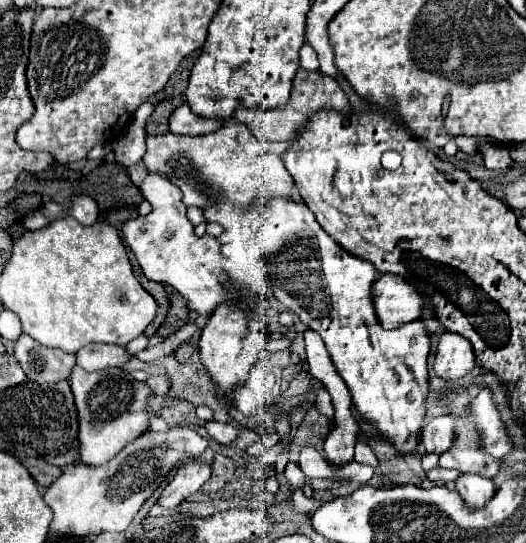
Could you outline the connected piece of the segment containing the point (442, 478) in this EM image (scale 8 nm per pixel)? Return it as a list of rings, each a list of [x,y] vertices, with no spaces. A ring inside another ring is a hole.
[[[434,467],[432,471],[428,471],[428,479],[440,483],[440,485],[446,485],[446,483],[454,483],[458,479],[458,471],[452,471],[452,469],[442,469],[442,467]]]

